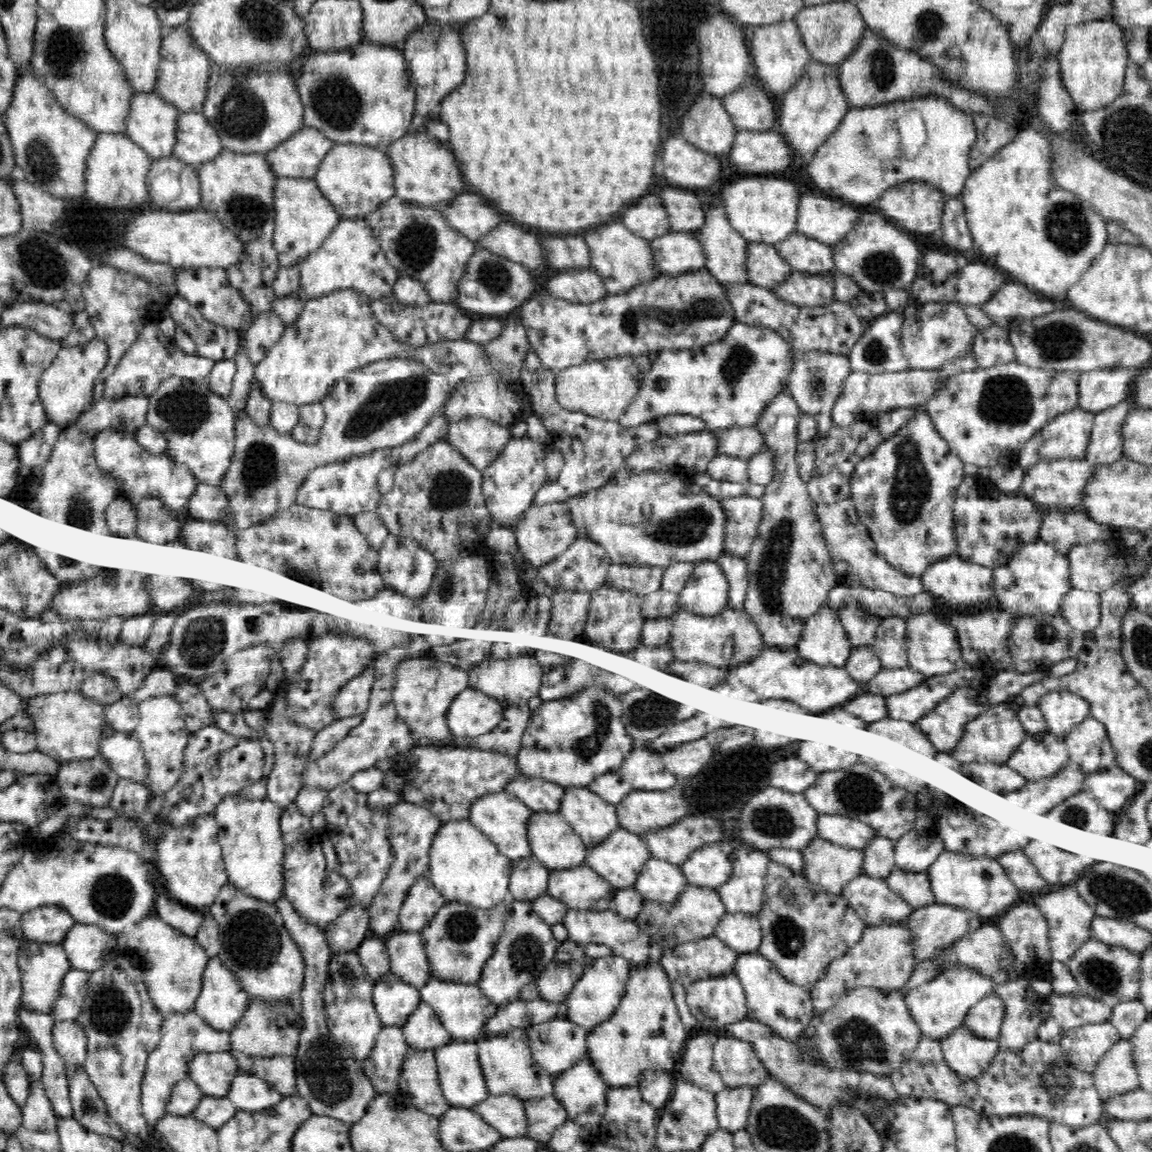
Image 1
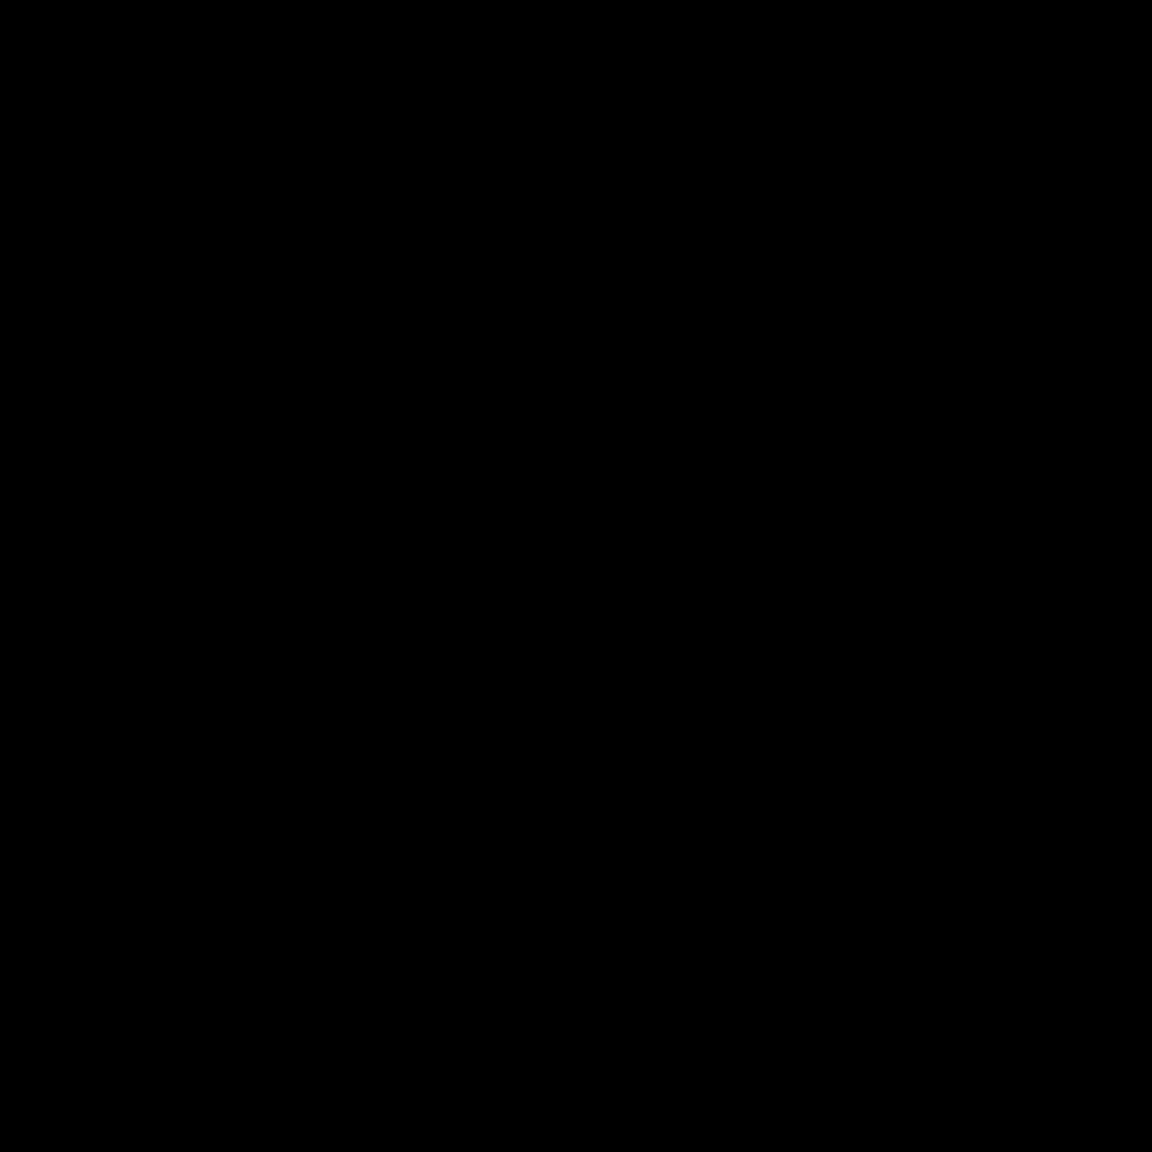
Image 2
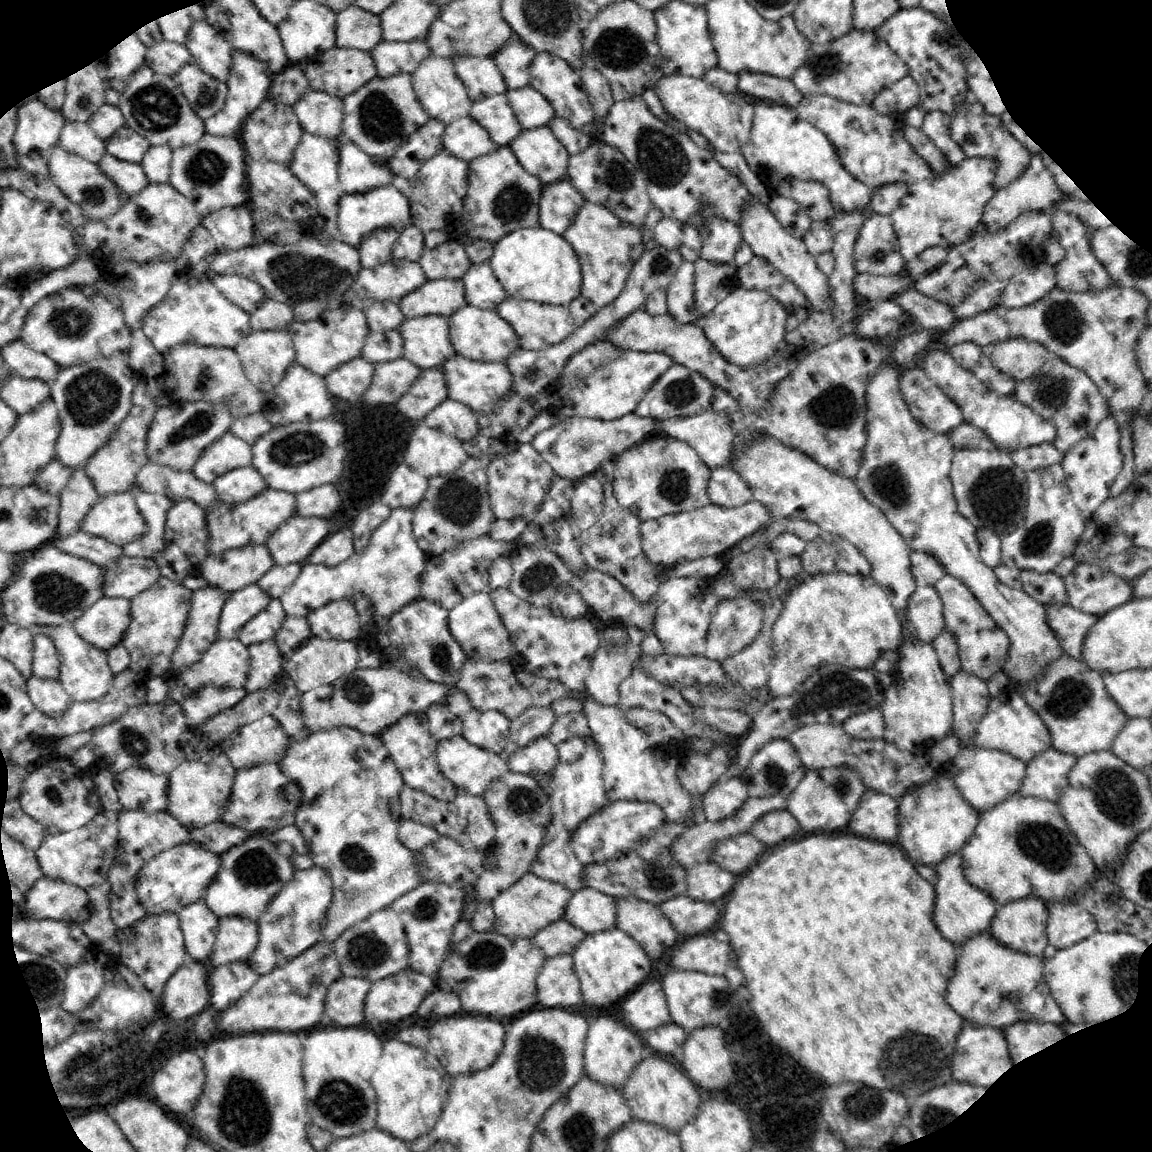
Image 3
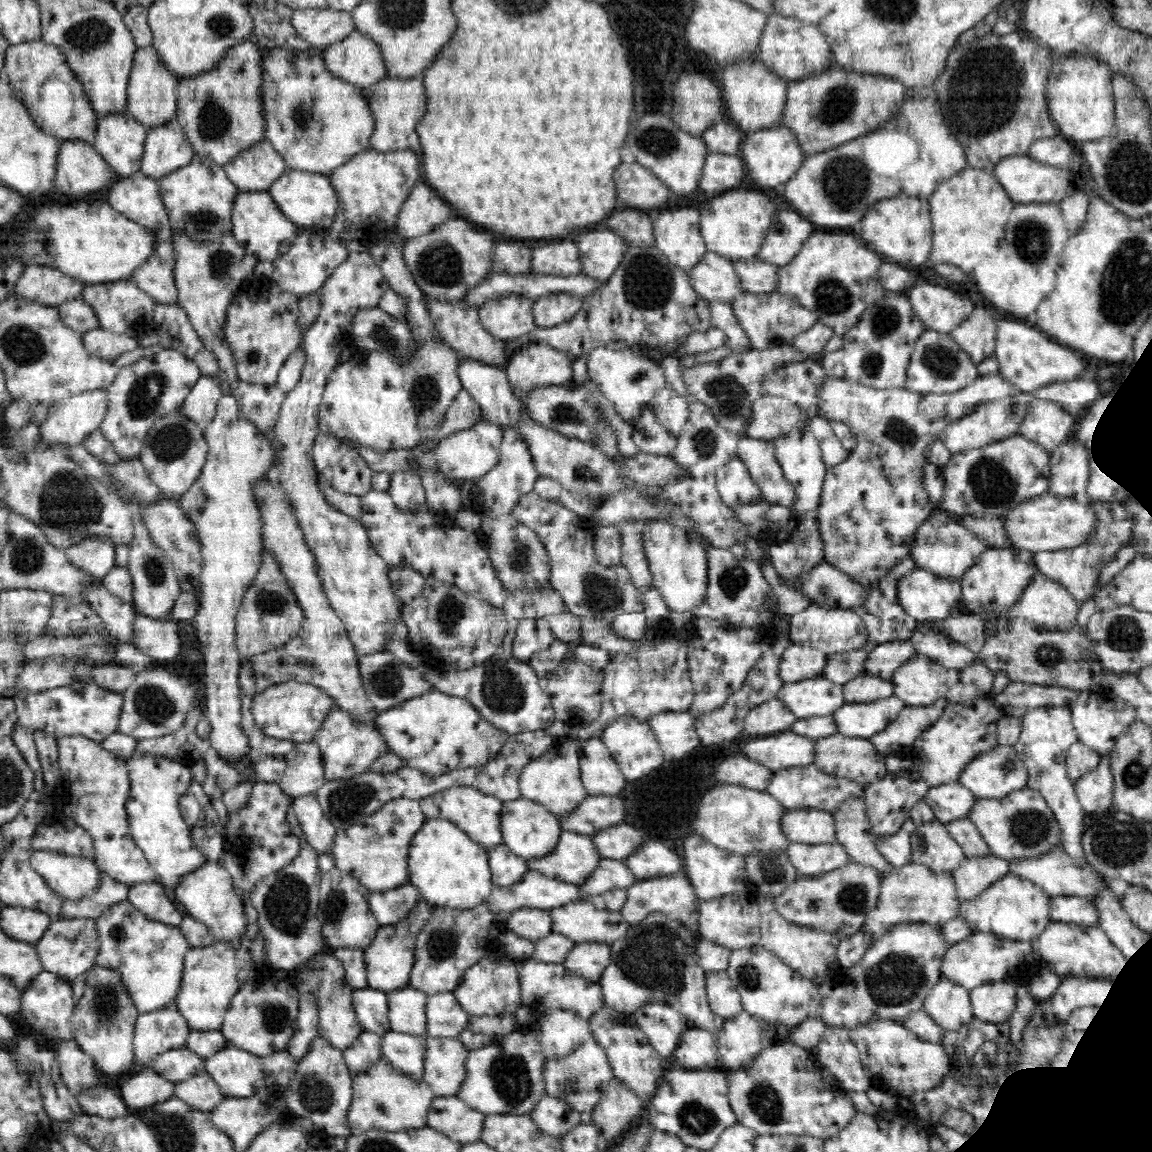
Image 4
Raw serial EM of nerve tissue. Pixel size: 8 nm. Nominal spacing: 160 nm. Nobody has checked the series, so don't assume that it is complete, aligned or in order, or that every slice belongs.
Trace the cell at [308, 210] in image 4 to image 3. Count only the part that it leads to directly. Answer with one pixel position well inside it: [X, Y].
[985, 778]

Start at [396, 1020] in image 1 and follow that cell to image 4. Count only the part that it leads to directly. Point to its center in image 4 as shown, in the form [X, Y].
[371, 1005]

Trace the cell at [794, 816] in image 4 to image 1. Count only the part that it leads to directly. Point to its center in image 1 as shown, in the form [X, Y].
[833, 828]

